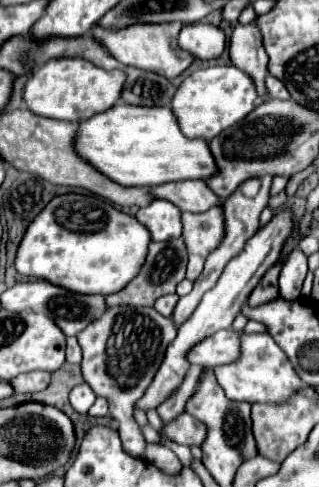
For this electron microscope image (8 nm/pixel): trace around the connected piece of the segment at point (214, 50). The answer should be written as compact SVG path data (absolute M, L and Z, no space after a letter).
M210 23L184 25L178 35L178 45L198 59L216 59L226 49L226 35Z

